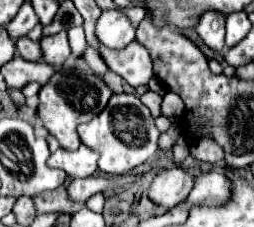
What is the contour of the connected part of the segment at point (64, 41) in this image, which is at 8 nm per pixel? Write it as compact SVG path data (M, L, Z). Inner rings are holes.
M67 31L57 33L57 35L51 35L51 37L41 37L39 43L43 45L43 57L45 57L47 63L51 63L51 65L61 65L61 63L65 63L65 59L71 55Z

